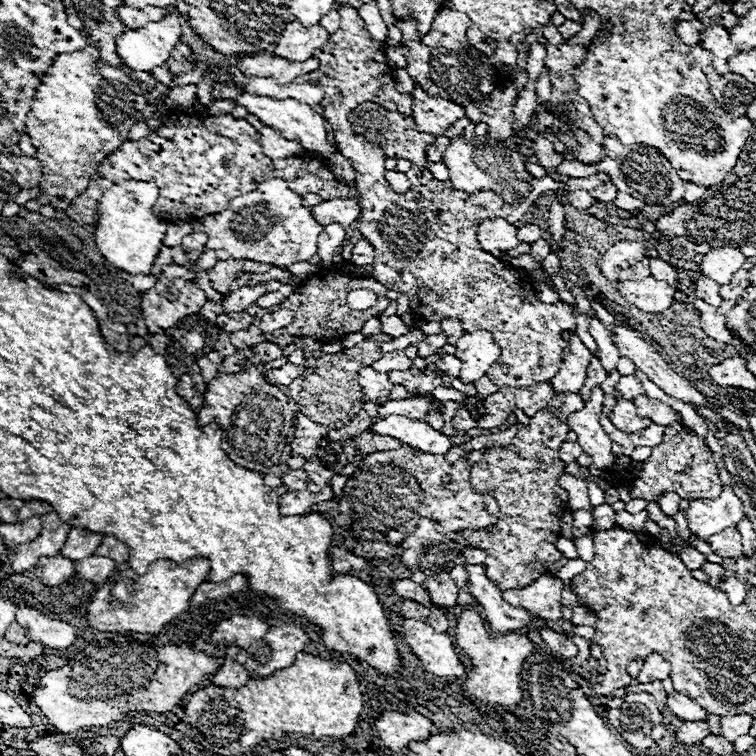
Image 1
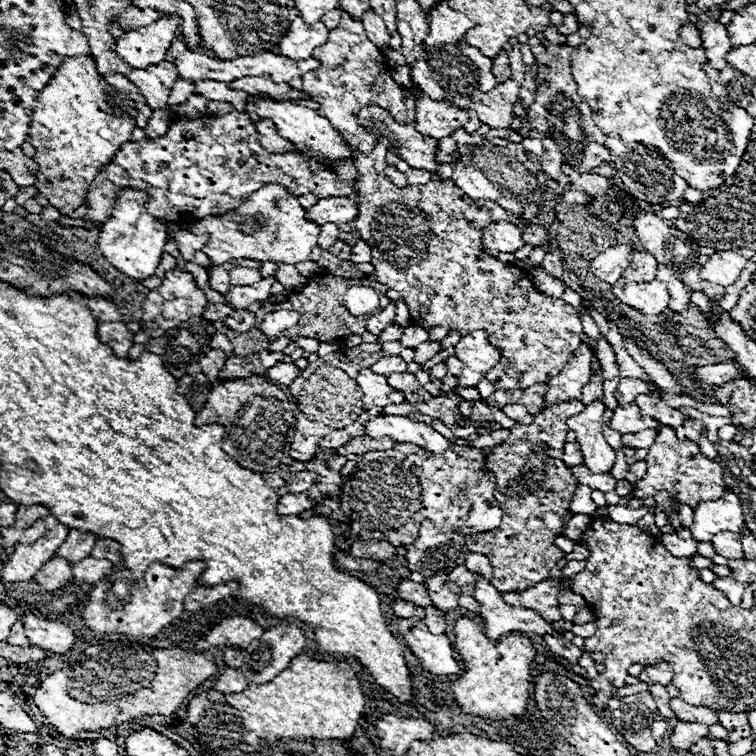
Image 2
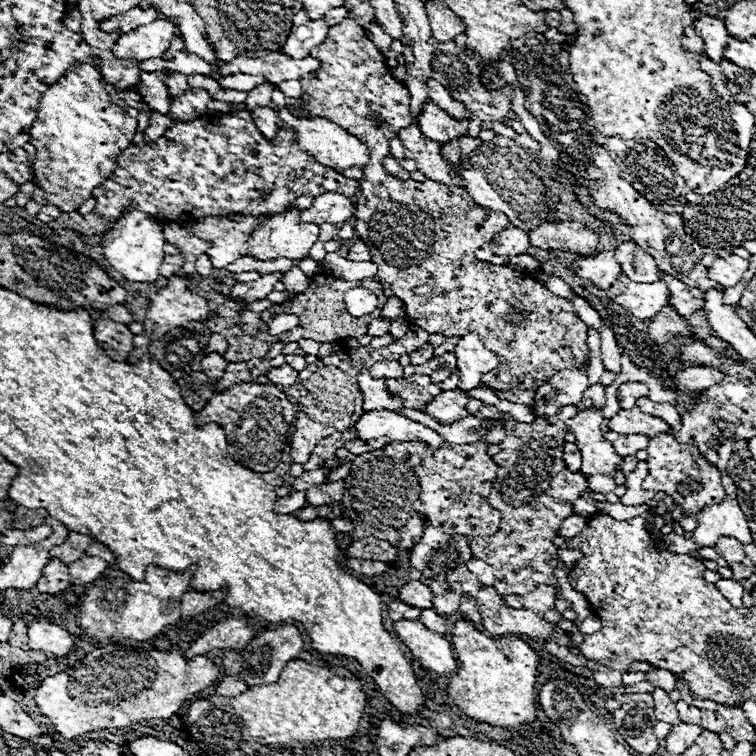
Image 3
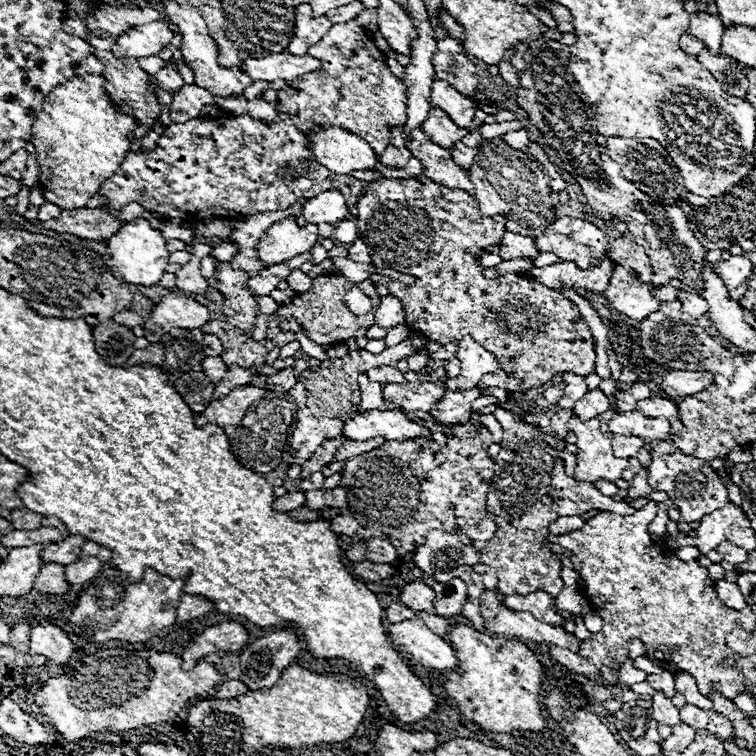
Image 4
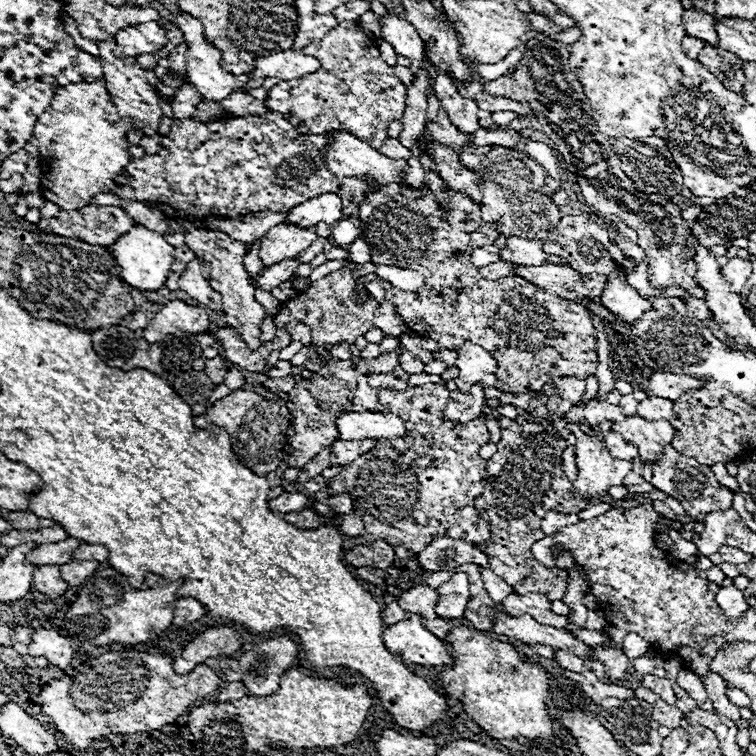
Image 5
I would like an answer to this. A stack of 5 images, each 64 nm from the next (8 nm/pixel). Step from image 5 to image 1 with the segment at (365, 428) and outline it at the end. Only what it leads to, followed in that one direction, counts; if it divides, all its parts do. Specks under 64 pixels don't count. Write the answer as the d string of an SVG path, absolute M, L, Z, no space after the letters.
M388 416L370 426L370 430L374 434L388 434L392 438L398 438L402 444L428 454L446 454L452 448L452 442L446 434L434 430L422 420L412 420L406 416Z

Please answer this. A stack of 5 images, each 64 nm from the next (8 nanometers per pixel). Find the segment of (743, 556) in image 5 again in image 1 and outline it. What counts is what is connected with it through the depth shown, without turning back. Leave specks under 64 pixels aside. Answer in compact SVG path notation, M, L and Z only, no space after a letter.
M736 528L722 530L720 534L714 534L712 538L708 538L706 542L710 544L712 552L718 554L720 558L738 558L740 554L744 554L742 536Z

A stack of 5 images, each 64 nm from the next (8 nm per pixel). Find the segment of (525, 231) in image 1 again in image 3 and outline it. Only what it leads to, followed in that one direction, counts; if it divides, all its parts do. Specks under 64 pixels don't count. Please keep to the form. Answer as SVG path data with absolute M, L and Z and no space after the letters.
M546 222L536 230L528 232L528 238L530 244L536 248L580 252L582 258L592 256L598 251L599 246L599 236L576 222Z

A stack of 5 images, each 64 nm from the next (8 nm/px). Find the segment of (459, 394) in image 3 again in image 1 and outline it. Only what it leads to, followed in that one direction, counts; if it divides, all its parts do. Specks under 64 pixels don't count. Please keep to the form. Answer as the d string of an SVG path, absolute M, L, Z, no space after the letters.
M406 398L406 400L388 400L378 408L378 416L372 420L376 424L380 418L388 416L408 416L422 420L430 412L430 402L426 398Z

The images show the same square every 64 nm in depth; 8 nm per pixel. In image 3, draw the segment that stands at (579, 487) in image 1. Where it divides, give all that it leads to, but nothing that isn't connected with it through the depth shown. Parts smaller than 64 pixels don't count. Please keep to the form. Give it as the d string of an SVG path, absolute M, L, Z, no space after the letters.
M588 490L582 492L580 498L578 498L572 506L574 506L574 512L580 514L580 516L584 516L584 518L590 518L590 516L594 516L594 514L598 512L596 506L594 506L594 500L592 500L592 496L590 496Z

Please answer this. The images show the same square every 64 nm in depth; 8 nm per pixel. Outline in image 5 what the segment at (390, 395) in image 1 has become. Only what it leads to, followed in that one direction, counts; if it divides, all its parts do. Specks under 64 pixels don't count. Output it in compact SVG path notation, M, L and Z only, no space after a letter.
M360 376L352 410L380 410L378 392L380 392L378 388L374 388L366 382L366 376Z

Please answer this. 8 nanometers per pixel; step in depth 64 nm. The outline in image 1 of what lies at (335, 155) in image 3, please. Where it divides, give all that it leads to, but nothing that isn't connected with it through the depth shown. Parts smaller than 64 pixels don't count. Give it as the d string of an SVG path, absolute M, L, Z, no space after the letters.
M240 88L242 92L234 98L234 100L224 100L224 98L216 98L213 100L209 114L212 116L221 116L224 114L232 114L232 110L236 106L244 106L250 114L254 114L262 124L274 128L276 132L280 132L284 138L288 140L298 140L306 152L312 152L316 158L330 158L334 152L338 152L336 146L330 146L326 140L326 130L324 130L324 118L318 116L310 106L300 104L292 98L286 100L278 100L278 98L268 98L268 96L256 96L256 94L248 94L244 88Z

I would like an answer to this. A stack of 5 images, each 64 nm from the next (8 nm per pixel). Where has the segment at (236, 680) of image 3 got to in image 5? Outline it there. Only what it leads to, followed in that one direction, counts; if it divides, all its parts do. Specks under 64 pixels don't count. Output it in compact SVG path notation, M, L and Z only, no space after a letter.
M226 682L222 684L222 688L216 694L216 700L220 702L230 702L230 700L238 700L242 696L246 696L248 690L242 686L242 682Z

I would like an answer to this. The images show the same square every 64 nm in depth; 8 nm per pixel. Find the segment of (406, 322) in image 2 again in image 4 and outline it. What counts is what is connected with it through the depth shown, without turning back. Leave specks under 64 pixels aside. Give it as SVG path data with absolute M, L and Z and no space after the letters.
M398 324L398 326L388 328L384 340L386 340L388 346L396 346L396 344L400 344L400 342L406 340L406 338L408 338L408 328L406 328L406 324Z

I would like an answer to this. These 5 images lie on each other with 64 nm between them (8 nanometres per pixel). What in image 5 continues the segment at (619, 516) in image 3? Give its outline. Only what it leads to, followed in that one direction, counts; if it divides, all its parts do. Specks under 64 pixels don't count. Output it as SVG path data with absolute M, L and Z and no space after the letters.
M502 414L498 418L498 422L500 422L500 428L502 428L502 440L496 444L498 452L488 462L488 474L490 474L488 484L492 488L488 488L476 500L476 508L480 510L482 518L488 518L488 522L492 526L492 534L488 538L488 542L476 544L476 548L484 550L484 554L488 554L488 562L490 562L490 568L494 570L494 574L498 574L506 584L510 584L516 594L540 592L540 594L548 596L552 602L554 600L562 600L562 596L566 592L566 578L568 578L568 574L562 572L560 568L546 568L546 566L542 566L530 552L532 544L538 538L544 536L542 526L540 526L544 514L550 512L550 510L558 510L558 512L564 512L564 514L578 514L580 510L584 510L588 506L596 506L596 504L602 504L602 502L610 504L614 500L610 496L594 496L590 500L582 500L582 498L574 496L574 486L566 478L566 474L562 472L562 458L560 458L562 450L566 448L566 424L560 424L558 430L554 428L556 424L552 424L542 434L532 436L532 434L524 434L520 430L520 426L516 424L516 420L510 420L510 418L502 416Z

